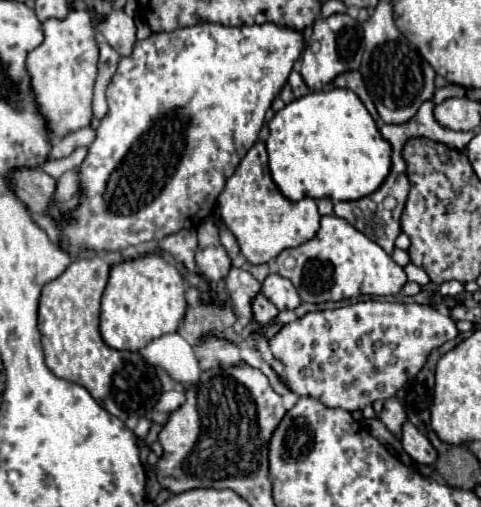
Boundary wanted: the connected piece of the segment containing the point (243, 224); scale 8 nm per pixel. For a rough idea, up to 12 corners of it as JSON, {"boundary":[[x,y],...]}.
{"boundary":[[265,142],[239,162],[217,212],[251,264],[317,234],[313,198],[291,202]]}

